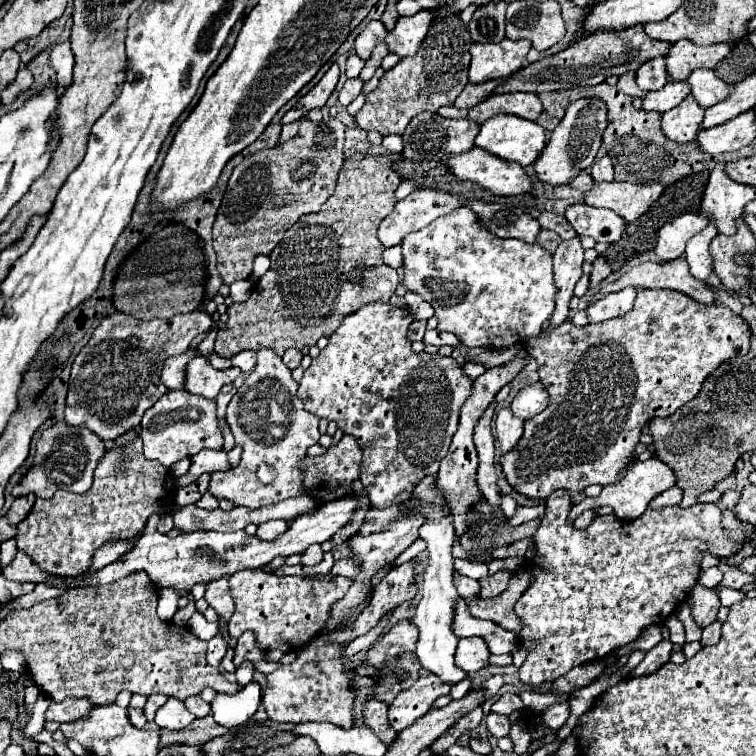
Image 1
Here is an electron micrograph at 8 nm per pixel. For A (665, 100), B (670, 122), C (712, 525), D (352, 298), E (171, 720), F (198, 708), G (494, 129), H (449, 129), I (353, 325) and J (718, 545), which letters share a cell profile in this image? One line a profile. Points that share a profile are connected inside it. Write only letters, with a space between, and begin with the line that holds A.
A
B
C J
D
E
F
G
H
I

